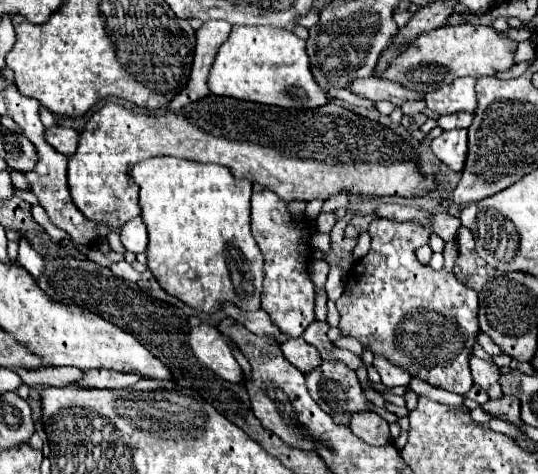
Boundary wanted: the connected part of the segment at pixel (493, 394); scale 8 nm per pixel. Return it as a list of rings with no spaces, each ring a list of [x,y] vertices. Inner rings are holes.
[[[475,355],[471,357],[471,371],[473,371],[473,381],[477,387],[487,391],[489,399],[499,399],[503,397],[501,385],[497,383],[499,379],[499,367],[495,363],[487,363],[477,359]]]

